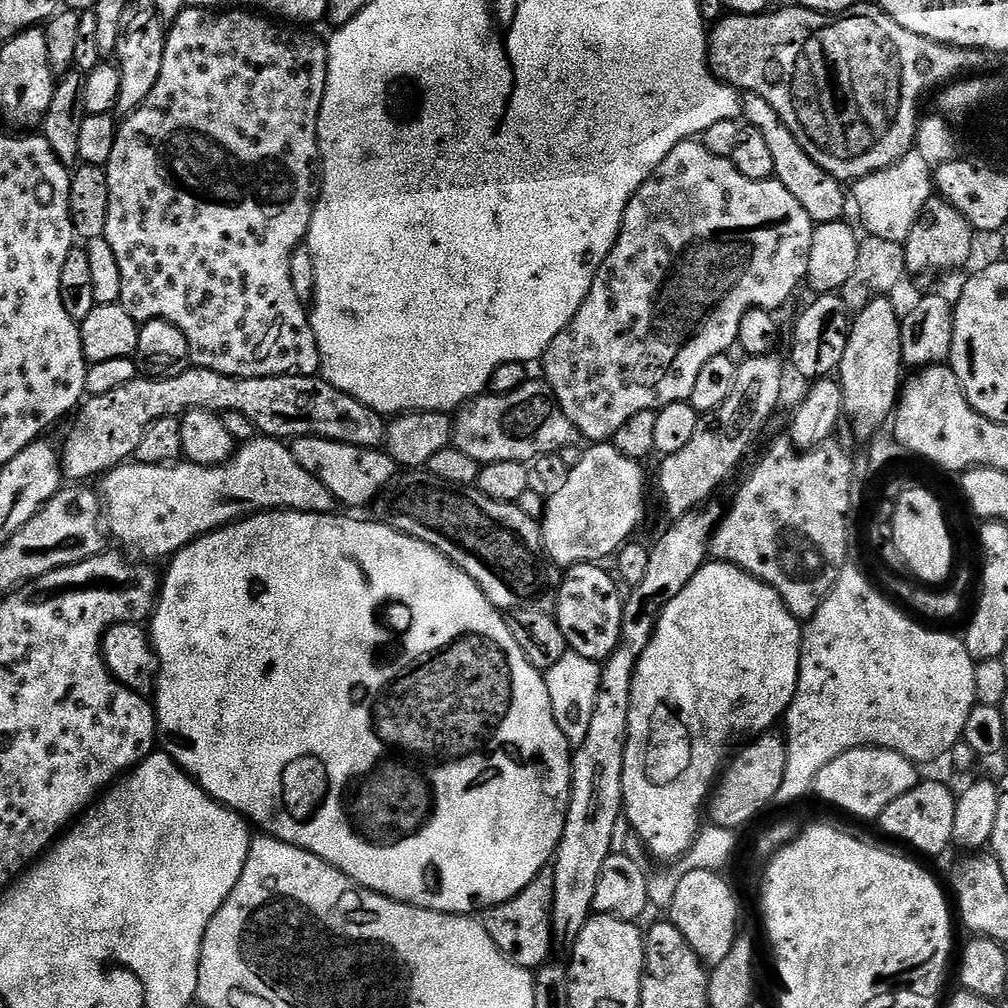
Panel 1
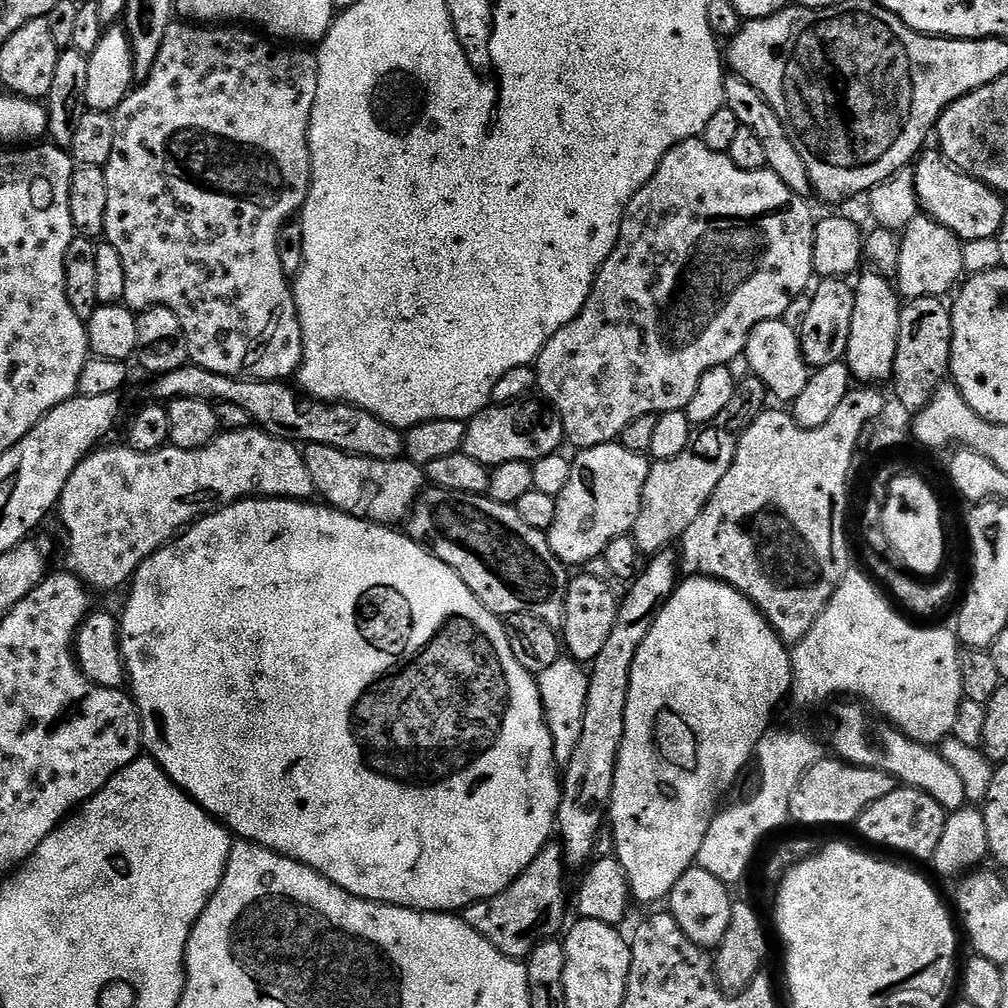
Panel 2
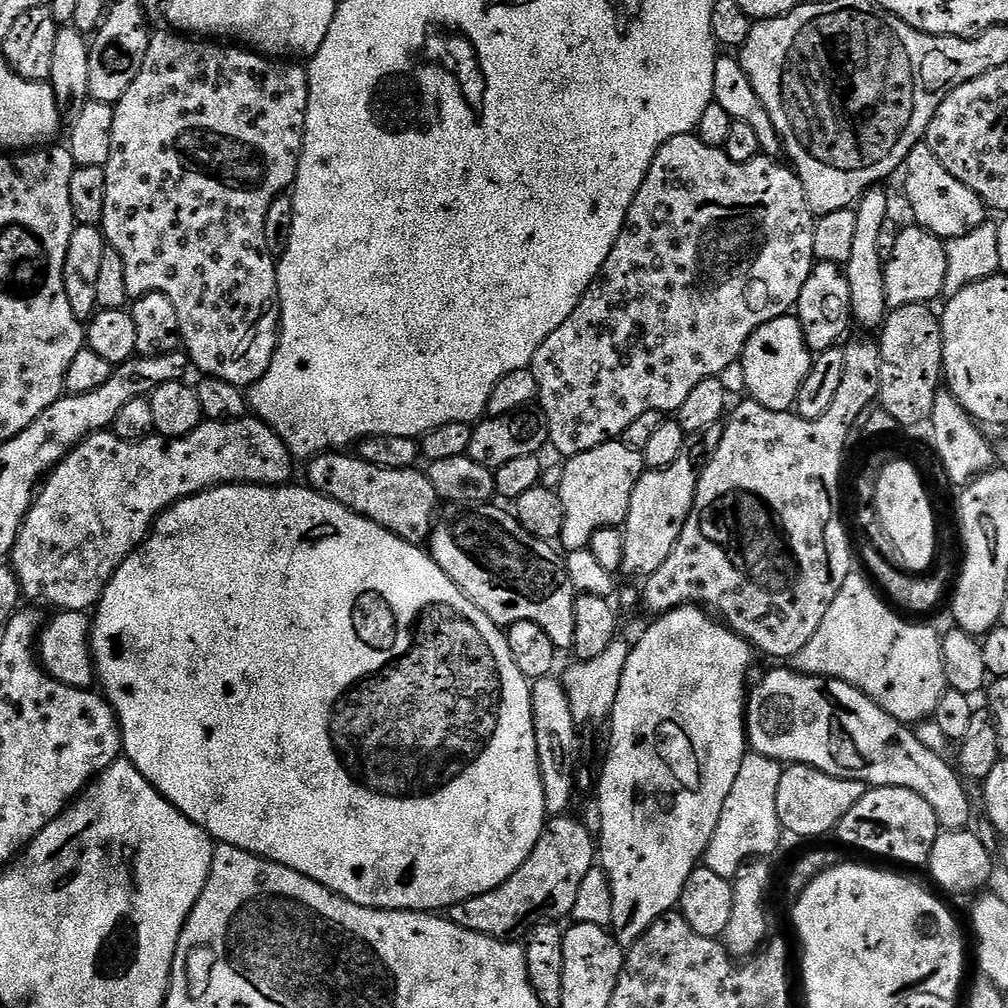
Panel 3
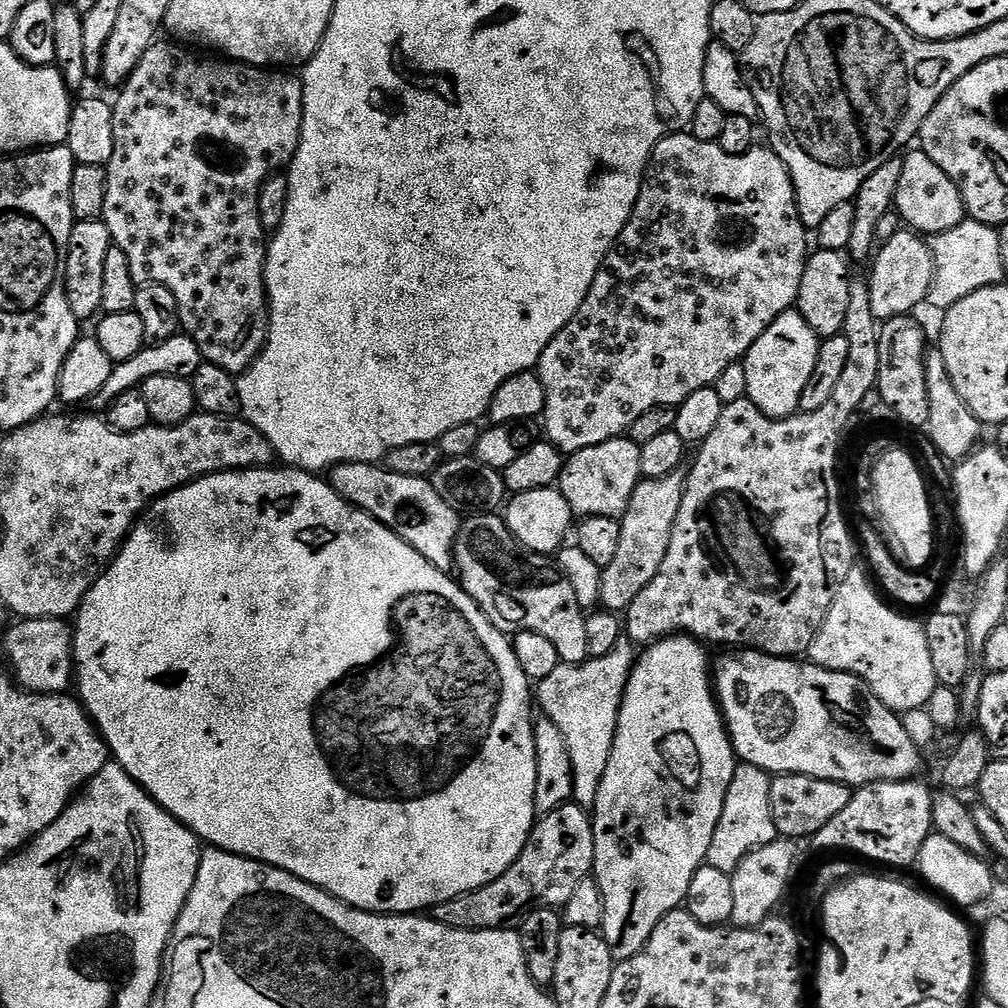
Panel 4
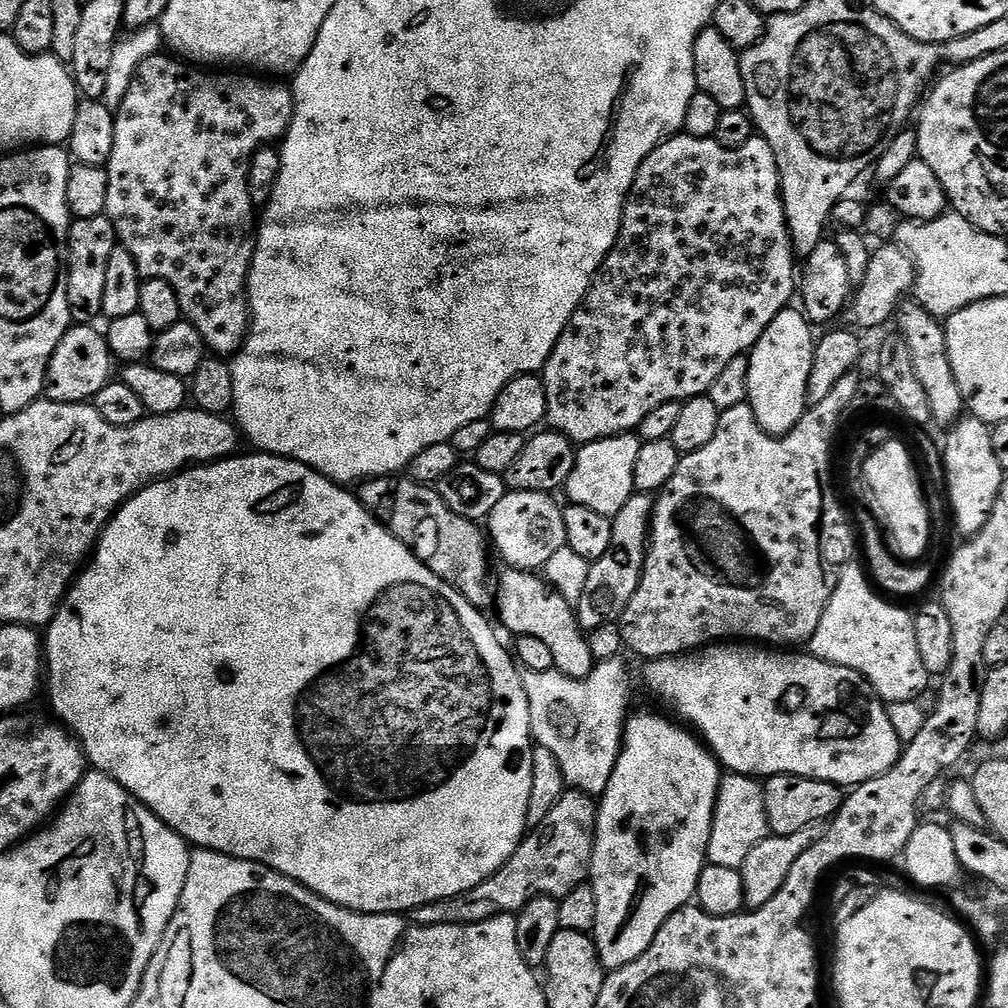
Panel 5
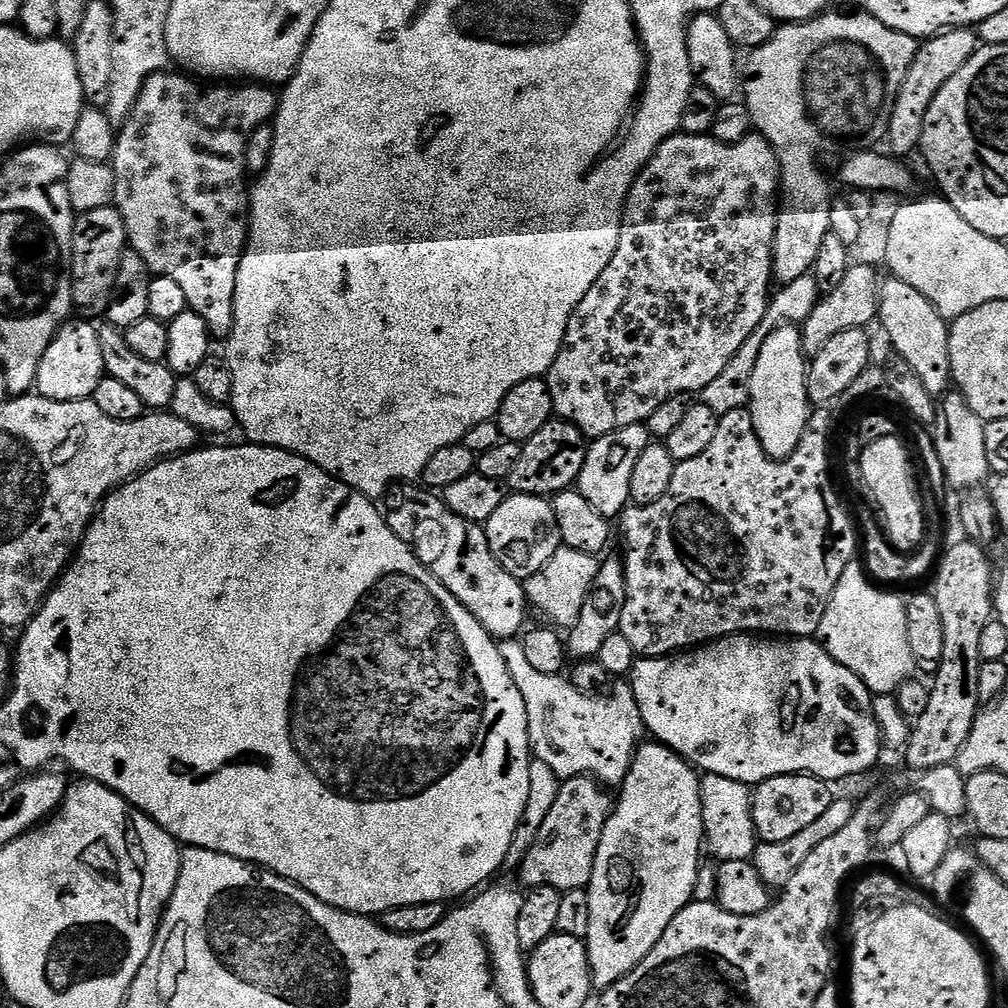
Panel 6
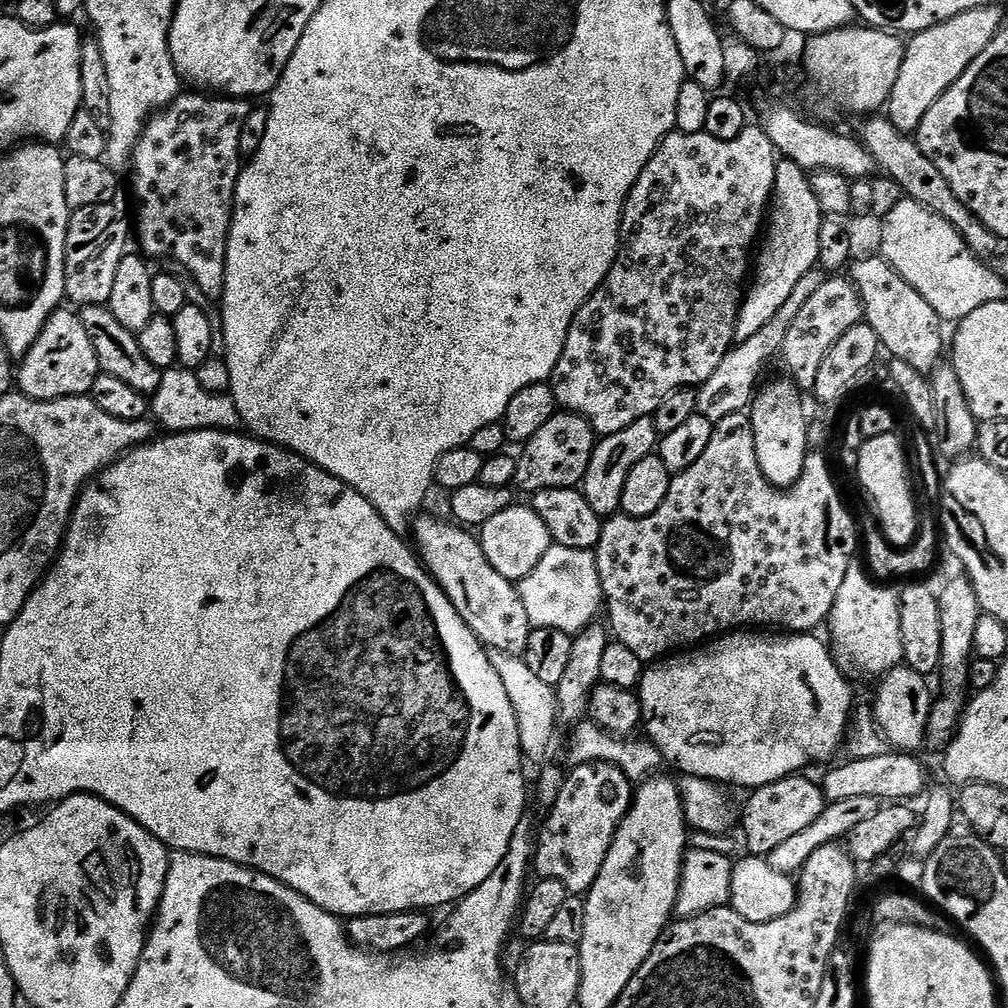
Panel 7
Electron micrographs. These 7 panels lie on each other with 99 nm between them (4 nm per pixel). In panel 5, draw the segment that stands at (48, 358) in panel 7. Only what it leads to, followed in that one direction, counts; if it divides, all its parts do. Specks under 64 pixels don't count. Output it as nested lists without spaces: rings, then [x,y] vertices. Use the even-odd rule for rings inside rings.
[[[78,324],[58,342],[54,358],[50,358],[48,377],[44,383],[44,396],[59,404],[83,404],[95,401],[98,390],[113,379],[112,364],[114,357],[108,345],[107,335],[99,332],[99,327],[90,324]]]

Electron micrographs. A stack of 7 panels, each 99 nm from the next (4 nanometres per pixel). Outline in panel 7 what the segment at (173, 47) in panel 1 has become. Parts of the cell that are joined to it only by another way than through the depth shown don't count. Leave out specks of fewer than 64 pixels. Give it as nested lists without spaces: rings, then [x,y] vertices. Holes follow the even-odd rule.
[[[185,91],[148,119],[148,125],[138,138],[132,155],[130,177],[132,200],[136,203],[134,236],[140,239],[144,247],[143,255],[148,258],[173,256],[188,271],[191,280],[210,298],[220,298],[224,294],[232,203],[236,200],[236,183],[242,167],[240,139],[249,111],[249,101],[244,98]]]

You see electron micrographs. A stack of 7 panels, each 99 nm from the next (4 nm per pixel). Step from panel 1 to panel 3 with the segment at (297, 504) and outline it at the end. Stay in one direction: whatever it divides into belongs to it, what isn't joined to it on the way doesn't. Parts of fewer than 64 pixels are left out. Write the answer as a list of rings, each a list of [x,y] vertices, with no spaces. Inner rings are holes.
[[[252,414],[242,417],[241,420],[231,420],[230,422],[205,420],[190,434],[173,440],[168,439],[166,436],[153,434],[147,436],[145,440],[126,442],[122,438],[112,435],[111,431],[108,430],[97,432],[94,436],[87,436],[81,444],[77,444],[73,448],[72,453],[65,460],[57,464],[48,473],[32,501],[32,508],[26,514],[24,525],[20,527],[16,545],[12,547],[10,553],[10,567],[16,573],[16,577],[20,579],[20,591],[27,599],[29,596],[32,600],[45,600],[46,603],[53,604],[53,609],[56,610],[88,612],[95,609],[96,605],[100,603],[100,595],[106,590],[108,583],[112,581],[112,576],[118,570],[118,566],[122,566],[122,562],[126,562],[129,554],[135,552],[148,539],[148,534],[152,531],[152,525],[156,523],[157,518],[169,506],[184,500],[188,496],[196,496],[200,492],[205,492],[208,488],[219,488],[222,484],[283,486],[293,479],[292,463],[294,463],[294,457],[292,451],[286,446],[286,442],[282,442],[282,438],[278,438],[278,434],[272,431],[269,424],[264,424],[261,420],[257,420],[255,415]]]

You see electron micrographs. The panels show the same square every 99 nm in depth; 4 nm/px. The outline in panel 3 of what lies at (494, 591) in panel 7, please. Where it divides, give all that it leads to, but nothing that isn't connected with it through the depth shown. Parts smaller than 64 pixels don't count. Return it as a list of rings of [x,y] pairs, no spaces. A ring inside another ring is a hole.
[[[329,450],[313,456],[307,461],[308,480],[307,487],[316,492],[321,492],[334,502],[346,506],[350,511],[356,512],[359,516],[365,516],[368,520],[373,520],[378,526],[390,530],[396,536],[408,540],[411,544],[420,546],[432,535],[432,525],[438,516],[438,497],[434,486],[430,486],[427,475],[416,468],[403,468],[402,470],[386,470],[382,466],[374,466],[370,462],[361,460],[359,455],[352,454],[344,450]]]

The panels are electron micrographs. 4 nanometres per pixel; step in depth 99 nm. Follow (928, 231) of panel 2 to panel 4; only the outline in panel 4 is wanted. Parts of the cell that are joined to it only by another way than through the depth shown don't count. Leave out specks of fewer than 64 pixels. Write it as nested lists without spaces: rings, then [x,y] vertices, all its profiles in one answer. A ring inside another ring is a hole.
[[[902,230],[894,234],[894,238],[879,245],[871,264],[872,276],[869,275],[867,281],[870,290],[870,310],[876,321],[883,322],[915,313],[915,308],[927,301],[936,277],[936,267],[931,243],[921,233]]]

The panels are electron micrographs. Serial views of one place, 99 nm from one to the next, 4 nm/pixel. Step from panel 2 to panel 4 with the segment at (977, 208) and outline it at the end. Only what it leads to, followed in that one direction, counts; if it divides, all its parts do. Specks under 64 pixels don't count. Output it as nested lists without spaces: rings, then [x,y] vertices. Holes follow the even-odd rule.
[[[912,151],[903,157],[904,165],[902,178],[898,181],[895,211],[911,231],[919,232],[928,238],[939,236],[946,230],[954,230],[954,226],[958,226],[966,219],[962,194],[958,194],[958,186],[954,186],[948,175],[924,152]]]

